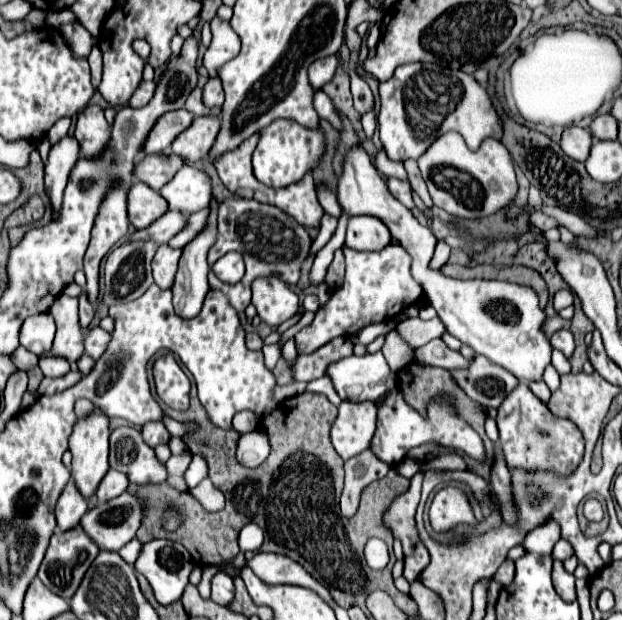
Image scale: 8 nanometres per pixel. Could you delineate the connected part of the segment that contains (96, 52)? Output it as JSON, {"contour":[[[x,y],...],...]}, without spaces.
{"contour":[[[98,46],[92,48],[88,62],[90,62],[90,70],[92,70],[92,86],[98,86],[100,76],[102,76],[102,50]]]}

